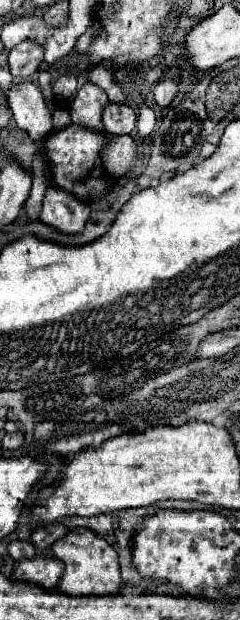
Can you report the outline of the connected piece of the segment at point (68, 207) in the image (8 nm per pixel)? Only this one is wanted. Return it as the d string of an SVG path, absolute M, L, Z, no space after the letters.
M48 187L38 221L58 229L64 235L78 235L84 231L88 217L90 217L88 203L78 201L56 187Z

